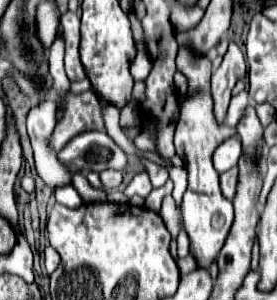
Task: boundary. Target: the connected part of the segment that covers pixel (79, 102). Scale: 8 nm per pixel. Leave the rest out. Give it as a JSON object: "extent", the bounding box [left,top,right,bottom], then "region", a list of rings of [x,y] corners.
{"extent":[51,92,105,152],"region":[[[83,92],[79,96],[67,98],[67,110],[63,120],[55,126],[51,146],[59,152],[73,137],[85,130],[105,130],[103,112],[99,100],[93,92]]]}

